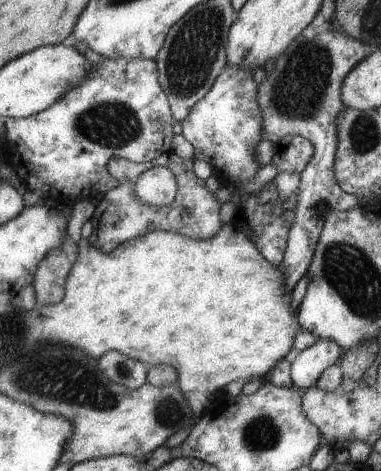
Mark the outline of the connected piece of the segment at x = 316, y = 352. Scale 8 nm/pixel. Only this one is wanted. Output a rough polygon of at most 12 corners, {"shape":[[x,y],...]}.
{"shape":[[320,339],[299,352],[291,379],[302,391],[338,364],[344,351]]}

